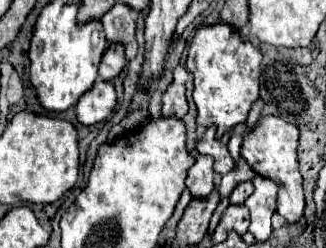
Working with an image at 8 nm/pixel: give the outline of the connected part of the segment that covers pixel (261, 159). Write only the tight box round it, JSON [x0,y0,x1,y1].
[241,115,305,223]

